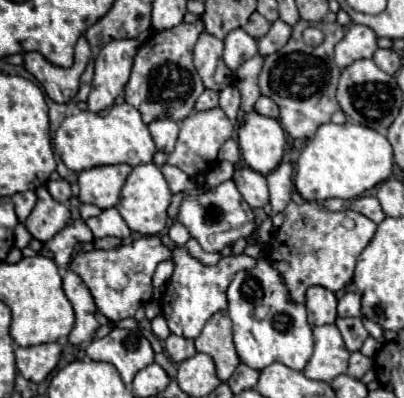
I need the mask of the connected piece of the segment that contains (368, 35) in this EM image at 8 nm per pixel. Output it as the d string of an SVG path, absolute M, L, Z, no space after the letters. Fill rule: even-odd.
M352 24L344 38L336 44L336 64L344 68L360 58L372 58L374 52L378 50L376 40L378 36L372 28Z

